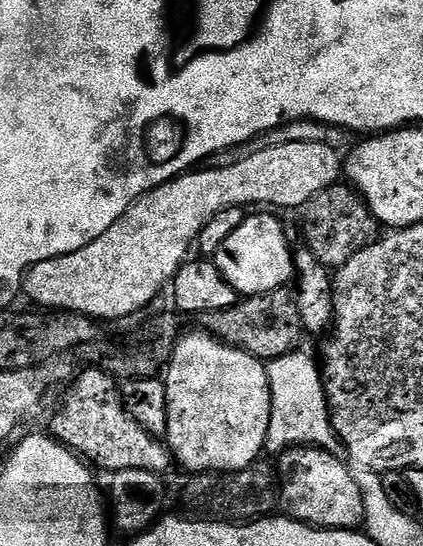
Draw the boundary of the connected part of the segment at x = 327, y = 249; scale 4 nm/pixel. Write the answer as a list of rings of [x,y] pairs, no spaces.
[[[344,182],[330,185],[302,209],[304,215],[303,243],[330,270],[338,270],[358,250],[372,244],[382,232],[382,225],[363,196],[355,188]]]

